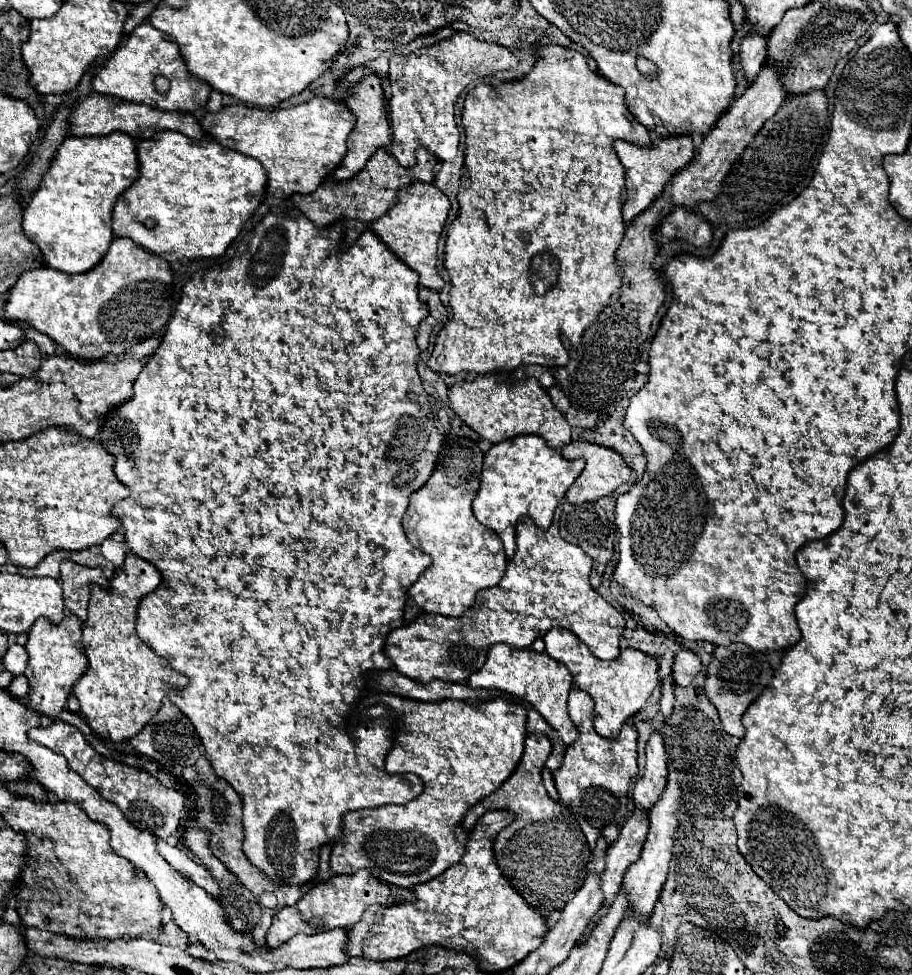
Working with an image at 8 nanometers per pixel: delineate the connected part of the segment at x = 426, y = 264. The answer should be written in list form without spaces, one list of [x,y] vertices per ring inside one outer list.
[[[412,183],[398,193],[398,203],[380,219],[376,219],[370,229],[414,271],[420,275],[420,285],[440,291],[444,279],[438,271],[438,239],[446,225],[450,213],[450,199],[434,183]]]

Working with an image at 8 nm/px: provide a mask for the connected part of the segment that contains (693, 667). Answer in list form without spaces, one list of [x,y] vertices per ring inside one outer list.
[[[690,649],[678,651],[674,657],[674,683],[686,687],[698,673],[700,673],[700,657]]]

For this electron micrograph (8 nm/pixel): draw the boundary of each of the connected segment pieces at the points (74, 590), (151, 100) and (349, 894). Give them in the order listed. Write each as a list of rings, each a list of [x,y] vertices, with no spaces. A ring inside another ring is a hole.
[[[64,561],[60,567],[60,573],[62,573],[60,581],[64,589],[64,605],[70,613],[74,613],[84,621],[88,597],[90,597],[90,585],[96,583],[100,587],[108,587],[110,581],[104,577],[102,569],[82,567],[72,561]]]
[[[140,23],[128,35],[128,41],[116,49],[112,59],[94,73],[92,87],[94,91],[104,93],[104,95],[114,95],[126,101],[144,103],[144,105],[164,109],[164,111],[184,111],[184,113],[192,113],[204,107],[210,93],[208,85],[204,85],[200,79],[192,77],[186,71],[178,45],[170,37],[160,33],[158,29],[150,27],[150,23]],[[156,75],[164,75],[170,81],[170,89],[166,95],[160,95],[154,89]]]
[[[358,871],[354,875],[334,875],[328,881],[320,881],[316,883],[296,905],[292,907],[284,907],[280,909],[274,919],[272,925],[266,933],[266,945],[268,947],[280,947],[282,943],[286,943],[288,939],[292,939],[298,933],[322,933],[322,931],[330,931],[336,927],[354,927],[354,923],[360,921],[362,913],[372,905],[372,903],[382,903],[382,905],[392,905],[398,903],[402,899],[410,899],[412,893],[406,889],[398,889],[392,885],[386,885],[378,879],[374,879],[368,871]]]

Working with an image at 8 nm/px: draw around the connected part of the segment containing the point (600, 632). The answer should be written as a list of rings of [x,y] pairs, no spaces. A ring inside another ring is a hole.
[[[520,519],[516,525],[516,555],[508,561],[506,573],[502,581],[496,587],[480,591],[474,607],[470,607],[462,617],[432,617],[432,615],[418,615],[416,621],[402,625],[400,629],[394,629],[388,639],[384,653],[388,653],[392,667],[400,671],[402,675],[418,681],[418,683],[430,683],[432,679],[444,679],[452,683],[462,683],[470,677],[472,671],[480,669],[486,661],[486,649],[496,643],[506,643],[512,649],[526,649],[532,645],[534,639],[542,637],[550,627],[564,627],[576,633],[596,655],[598,659],[610,661],[620,655],[620,637],[624,633],[626,621],[624,617],[598,595],[596,589],[592,589],[588,573],[592,571],[592,559],[576,545],[564,541],[558,533],[558,525],[550,525],[548,531],[538,529],[532,519]]]

